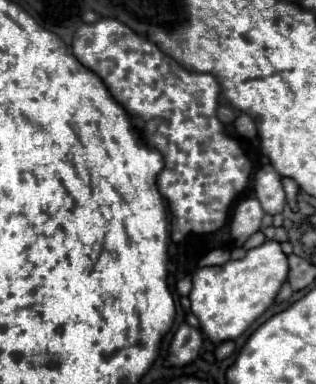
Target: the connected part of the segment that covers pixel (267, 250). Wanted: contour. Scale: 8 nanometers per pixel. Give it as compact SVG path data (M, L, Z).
M274 240L264 242L262 246L250 250L246 254L246 258L242 258L242 260L230 260L222 266L208 266L208 268L196 270L192 274L192 290L190 290L188 298L190 298L190 310L198 318L202 334L206 334L210 342L226 342L226 340L238 338L274 302L286 276L288 276L288 260L286 260L280 244Z

